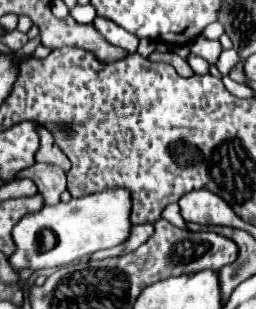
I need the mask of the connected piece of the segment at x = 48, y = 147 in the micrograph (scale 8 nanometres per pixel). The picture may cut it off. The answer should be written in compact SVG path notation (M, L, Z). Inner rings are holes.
M44 134L40 138L40 148L38 148L38 154L36 154L36 162L48 162L48 164L56 164L56 166L60 166L64 170L70 170L70 160L58 148L52 134Z

